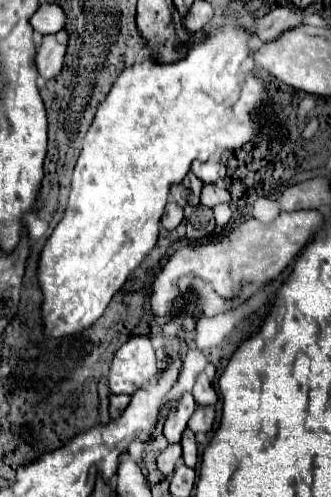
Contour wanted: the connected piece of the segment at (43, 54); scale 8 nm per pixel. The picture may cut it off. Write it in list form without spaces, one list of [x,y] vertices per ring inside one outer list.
[[[65,30],[43,36],[43,44],[37,48],[37,56],[35,56],[39,76],[43,76],[45,80],[51,80],[53,76],[57,76],[63,68],[65,50],[67,50],[67,32]]]

